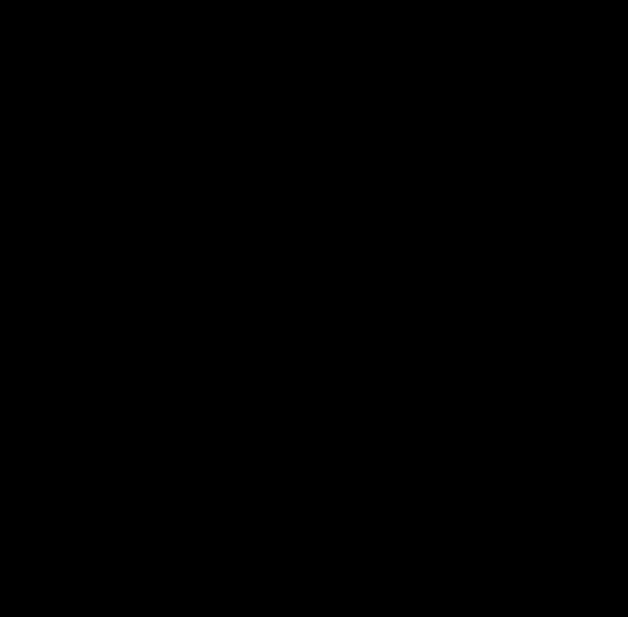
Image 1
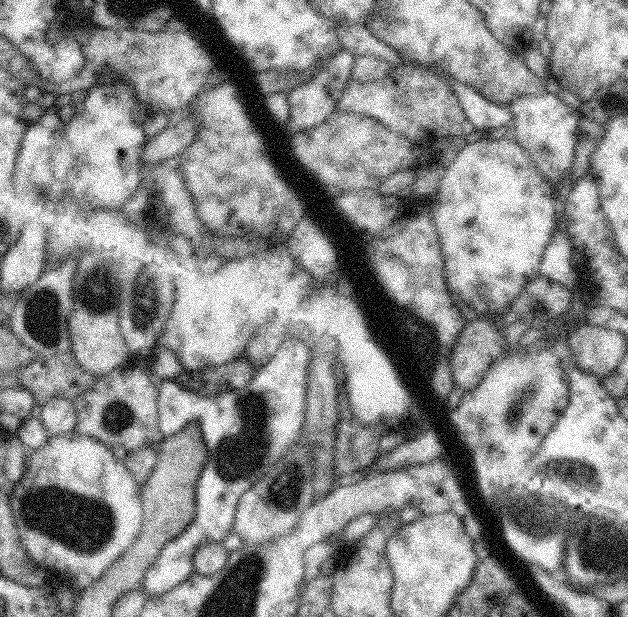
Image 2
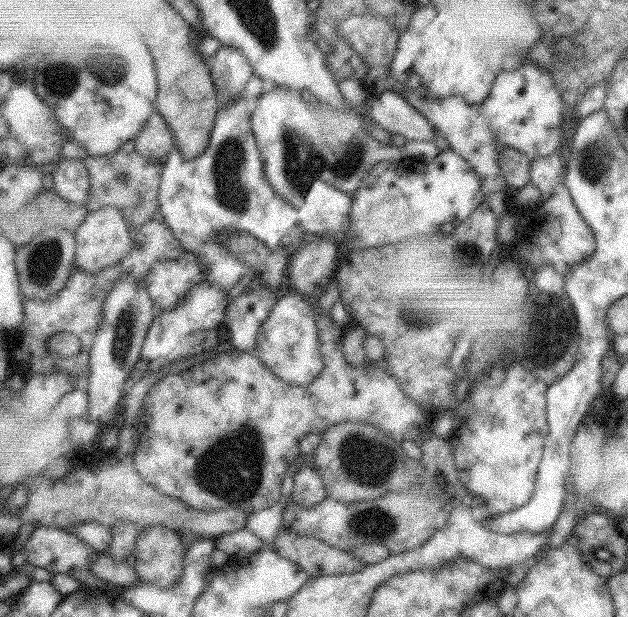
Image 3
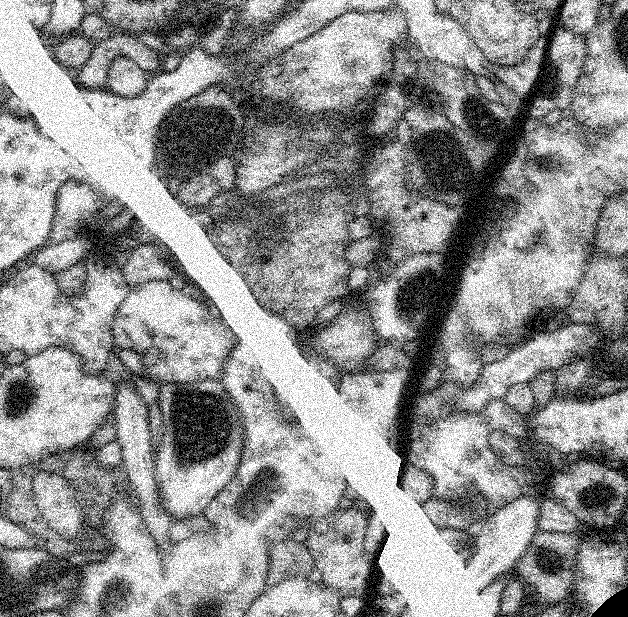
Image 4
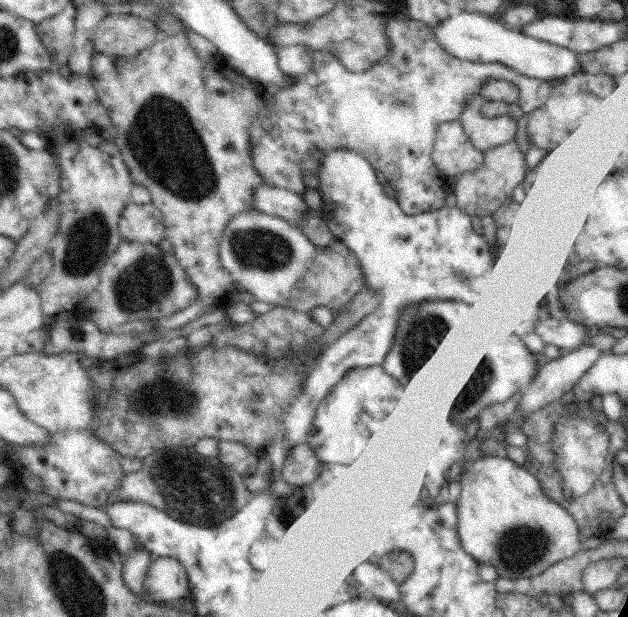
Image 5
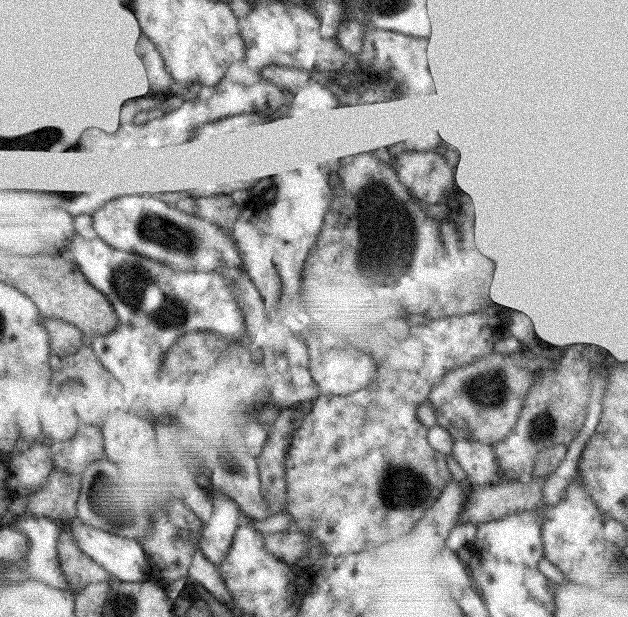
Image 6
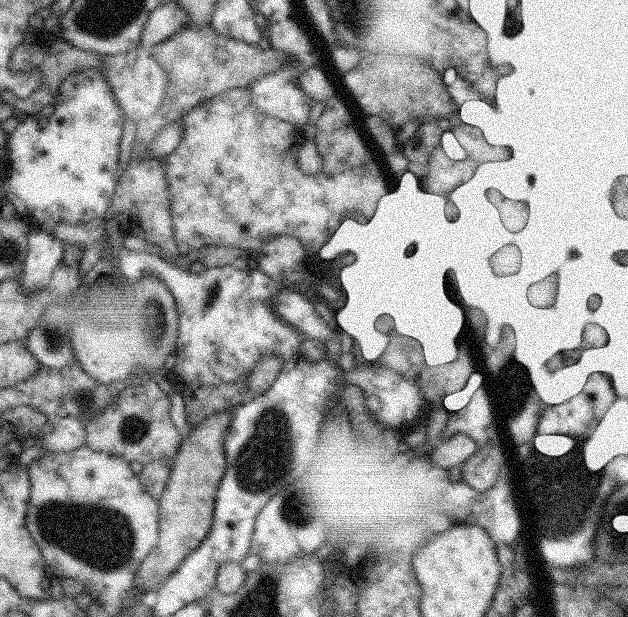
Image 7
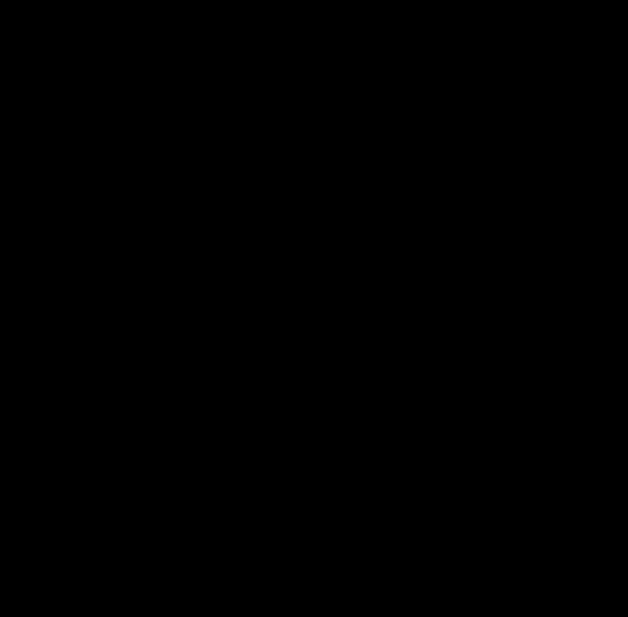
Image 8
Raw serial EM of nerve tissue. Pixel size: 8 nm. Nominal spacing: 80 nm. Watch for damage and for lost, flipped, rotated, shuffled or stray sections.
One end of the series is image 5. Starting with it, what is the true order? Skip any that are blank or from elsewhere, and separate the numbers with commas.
5, 4, 3, 6, 2, 7

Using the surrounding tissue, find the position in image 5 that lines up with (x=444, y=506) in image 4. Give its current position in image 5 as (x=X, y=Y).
(x=459, y=100)

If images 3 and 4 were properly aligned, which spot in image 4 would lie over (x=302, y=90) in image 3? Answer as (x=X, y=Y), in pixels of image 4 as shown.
(x=138, y=499)

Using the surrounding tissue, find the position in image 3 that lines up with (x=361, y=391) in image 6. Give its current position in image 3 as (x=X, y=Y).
(x=277, y=377)

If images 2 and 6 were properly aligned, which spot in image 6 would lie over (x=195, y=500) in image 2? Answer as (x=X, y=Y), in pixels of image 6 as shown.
(x=76, y=273)

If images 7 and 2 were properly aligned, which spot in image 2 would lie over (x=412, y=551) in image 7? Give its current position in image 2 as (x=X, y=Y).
(x=390, y=546)

